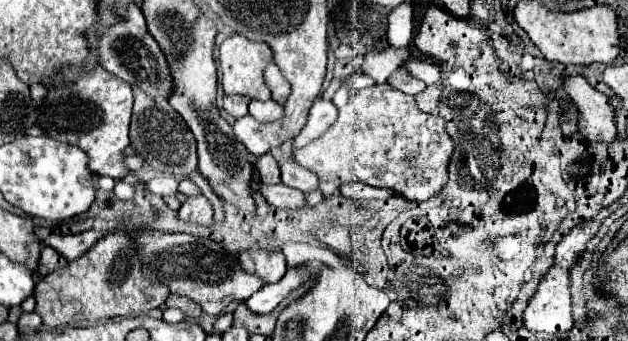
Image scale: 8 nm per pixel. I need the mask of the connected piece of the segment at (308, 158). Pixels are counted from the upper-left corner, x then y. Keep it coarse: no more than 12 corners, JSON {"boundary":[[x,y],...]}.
{"boundary":[[387,82],[355,90],[295,160],[423,202],[455,142]]}

